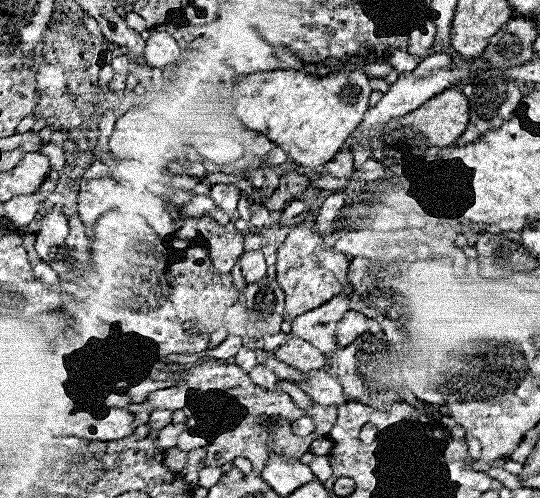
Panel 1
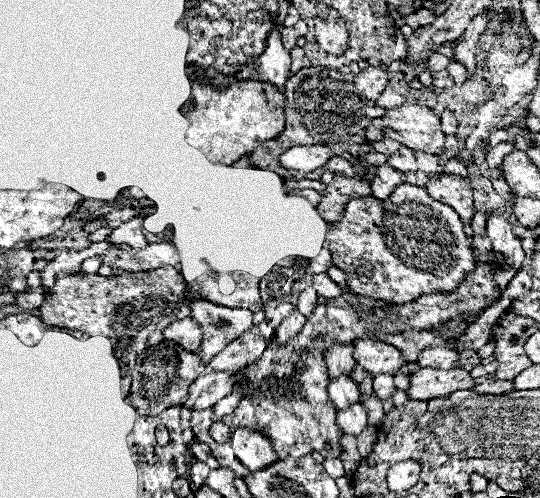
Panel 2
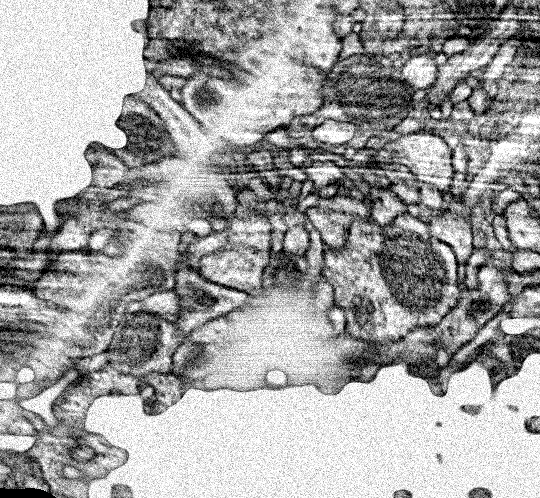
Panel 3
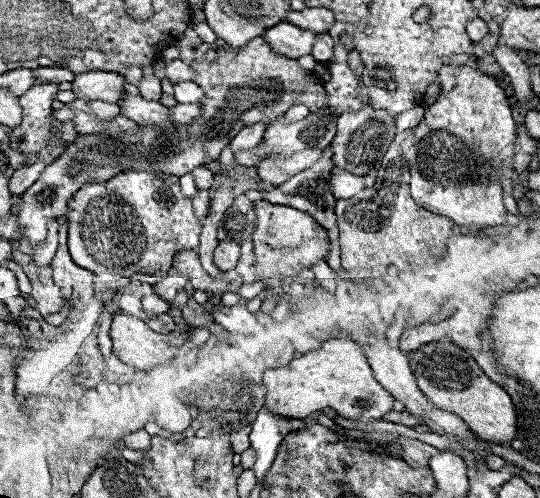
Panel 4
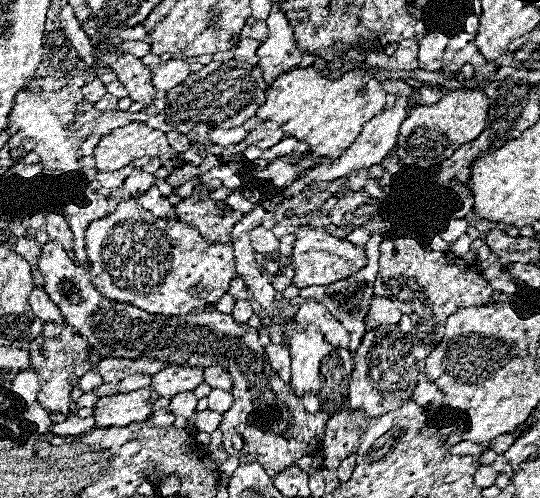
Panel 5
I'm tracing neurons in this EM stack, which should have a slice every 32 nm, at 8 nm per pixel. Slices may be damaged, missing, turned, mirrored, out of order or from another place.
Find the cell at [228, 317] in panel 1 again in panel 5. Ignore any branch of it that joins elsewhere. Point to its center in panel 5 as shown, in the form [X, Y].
[239, 291]

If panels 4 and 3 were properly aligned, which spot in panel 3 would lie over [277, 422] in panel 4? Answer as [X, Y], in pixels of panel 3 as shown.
[306, 57]

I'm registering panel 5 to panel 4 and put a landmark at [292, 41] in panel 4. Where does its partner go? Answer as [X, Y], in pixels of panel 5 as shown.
[294, 481]

